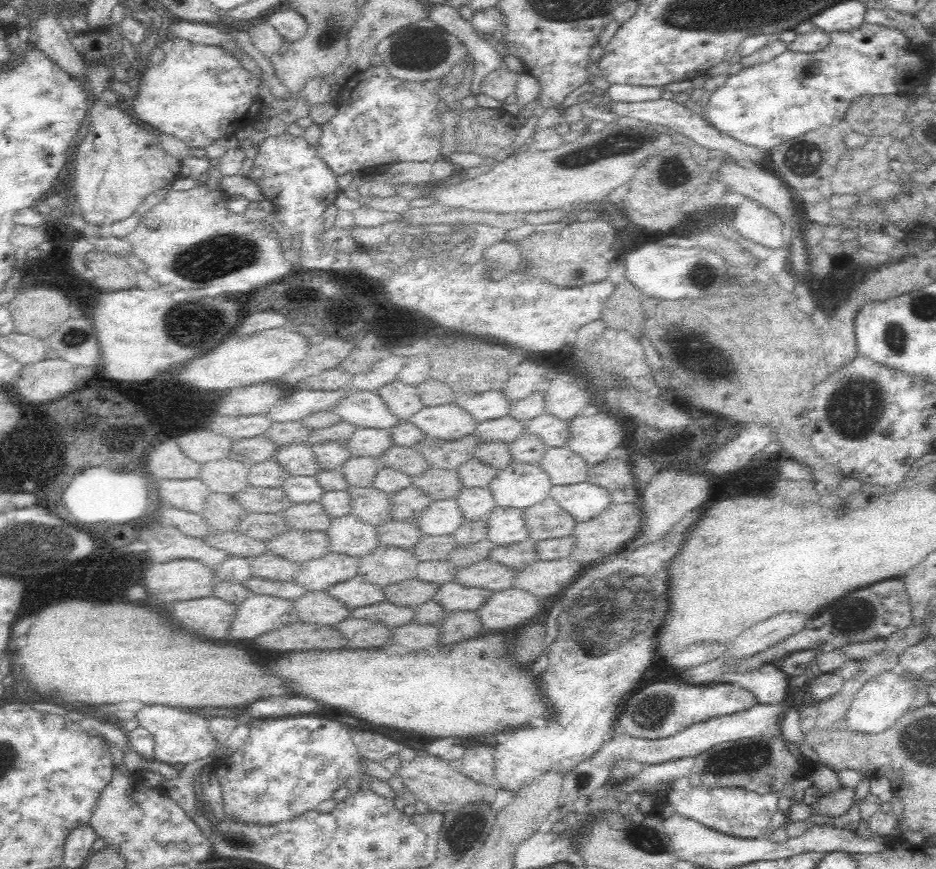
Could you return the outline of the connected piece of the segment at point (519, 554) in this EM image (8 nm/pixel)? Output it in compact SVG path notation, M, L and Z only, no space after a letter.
M528 538L523 542L510 546L492 548L486 559L504 565L513 571L518 571L536 561L534 548L535 542Z

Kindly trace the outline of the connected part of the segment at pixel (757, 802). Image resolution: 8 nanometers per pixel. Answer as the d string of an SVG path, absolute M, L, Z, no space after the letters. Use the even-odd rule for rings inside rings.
M692 787L684 790L670 790L669 804L673 804L678 813L713 828L722 834L736 838L758 838L764 830L773 825L772 816L777 811L780 793L758 794L738 787Z

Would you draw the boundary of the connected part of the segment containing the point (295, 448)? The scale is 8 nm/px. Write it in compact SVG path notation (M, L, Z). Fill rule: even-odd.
M292 443L286 448L280 448L274 460L286 470L290 476L314 476L318 472L312 448L308 444Z

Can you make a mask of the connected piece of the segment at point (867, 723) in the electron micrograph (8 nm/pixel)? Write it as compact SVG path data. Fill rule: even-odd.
M897 670L883 672L861 687L844 716L846 730L853 734L873 735L884 732L893 727L904 713L913 709L914 681Z

